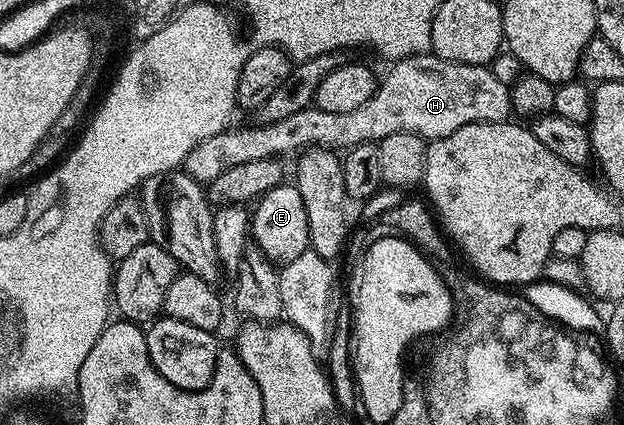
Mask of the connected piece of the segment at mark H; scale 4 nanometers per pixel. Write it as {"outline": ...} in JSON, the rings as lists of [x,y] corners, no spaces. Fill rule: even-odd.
{"outline":[[[430,52],[398,59],[392,66],[395,67],[384,78],[382,75],[375,95],[365,100],[361,108],[353,108],[353,112],[308,108],[285,116],[285,120],[243,126],[240,130],[228,128],[217,136],[209,136],[209,140],[201,140],[183,161],[182,169],[193,180],[209,184],[229,172],[229,168],[249,164],[249,160],[279,158],[315,147],[346,152],[366,142],[378,144],[385,136],[393,136],[393,132],[413,132],[425,140],[434,140],[465,128],[465,124],[506,122],[512,117],[509,86],[497,80],[486,66],[446,62]]]}

